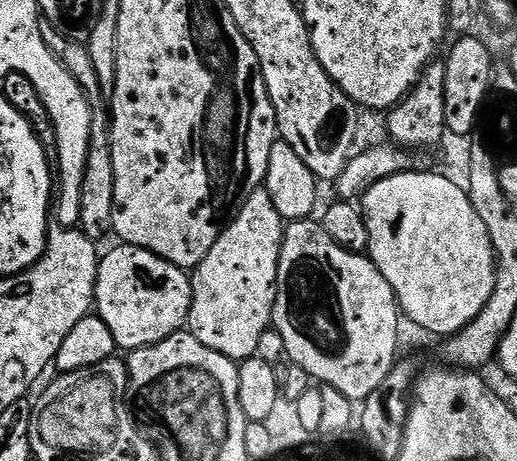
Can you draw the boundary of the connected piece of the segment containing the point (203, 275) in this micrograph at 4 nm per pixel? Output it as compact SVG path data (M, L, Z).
M265 189L253 192L235 218L224 227L205 261L193 269L191 312L186 330L201 345L225 357L242 361L260 354L263 334L272 326L279 254L285 220L273 209L273 197Z

